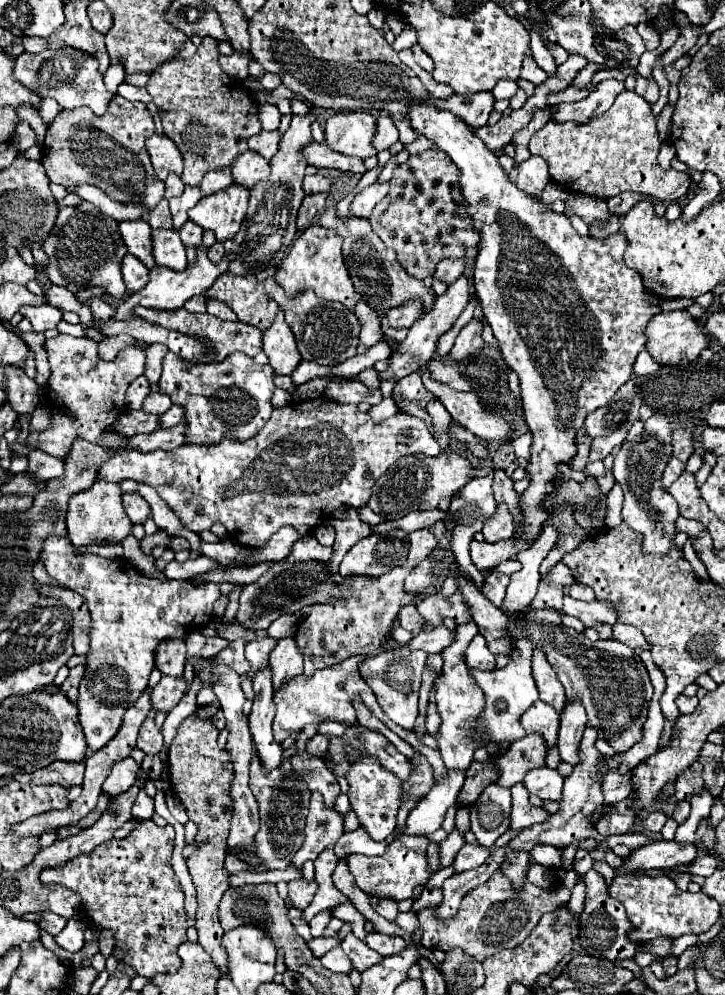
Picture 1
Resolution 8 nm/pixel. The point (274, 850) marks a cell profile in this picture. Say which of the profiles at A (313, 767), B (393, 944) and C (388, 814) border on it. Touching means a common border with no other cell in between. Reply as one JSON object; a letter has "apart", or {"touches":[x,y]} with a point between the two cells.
{"A":{"touches":[303,778]},"B":"apart","C":"apart"}

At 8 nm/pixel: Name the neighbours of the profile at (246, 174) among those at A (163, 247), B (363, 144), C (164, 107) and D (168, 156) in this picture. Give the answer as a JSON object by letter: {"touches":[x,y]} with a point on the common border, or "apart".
{"A":"apart","B":"apart","C":{"touches":[238,156]},"D":"apart"}

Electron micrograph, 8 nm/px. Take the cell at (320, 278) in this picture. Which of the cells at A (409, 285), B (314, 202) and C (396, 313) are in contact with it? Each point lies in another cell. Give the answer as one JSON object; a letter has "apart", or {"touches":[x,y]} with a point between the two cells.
{"A":{"touches":[345,264]},"B":{"touches":[307,226]},"C":"apart"}

